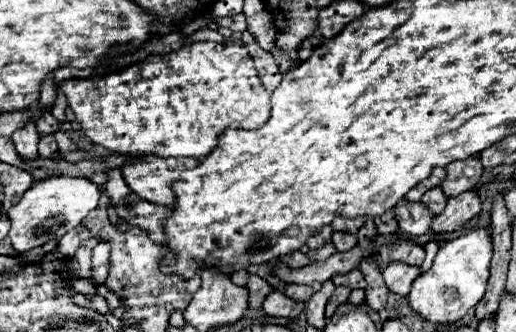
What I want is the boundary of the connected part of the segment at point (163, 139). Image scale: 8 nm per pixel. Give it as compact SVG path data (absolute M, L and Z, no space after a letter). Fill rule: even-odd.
M193 42L177 52L171 52L169 60L165 60L165 56L149 56L147 62L129 66L123 72L113 72L93 80L71 78L63 82L63 92L87 138L123 156L157 154L161 158L201 158L217 146L217 138L223 130L261 128L269 120L271 112L271 96L257 76L253 58L245 46L233 42Z

